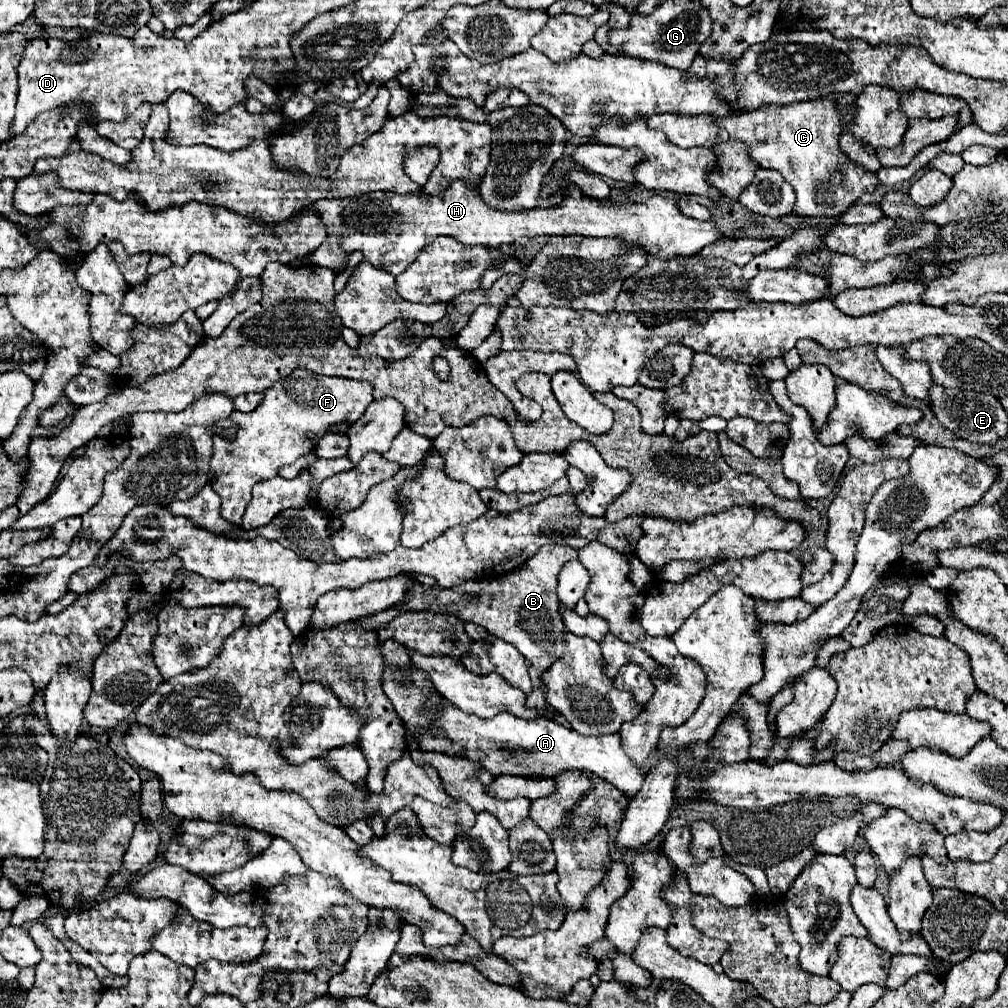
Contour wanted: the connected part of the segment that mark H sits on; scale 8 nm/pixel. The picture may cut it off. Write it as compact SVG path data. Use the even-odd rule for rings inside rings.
M455 181L453 187L449 187L441 195L425 195L425 193L413 193L413 195L399 195L391 191L373 191L365 193L359 197L349 197L349 199L321 199L315 203L317 211L325 219L327 225L327 241L317 249L317 253L311 253L311 263L327 267L335 273L341 273L345 267L347 255L351 251L361 251L369 263L373 263L379 269L385 269L393 275L403 273L413 257L429 245L435 237L439 235L449 235L455 237L457 241L465 245L485 245L485 247L499 247L505 243L517 243L523 237L537 237L537 235L585 235L585 237L621 237L629 245L641 245L647 253L659 255L663 259L669 259L673 255L693 255L699 249L725 239L723 233L717 231L713 221L699 221L691 219L681 213L677 201L673 197L649 197L643 203L623 203L623 205L613 205L613 203L593 203L593 201L583 201L581 199L581 189L573 185L571 195L567 201L563 201L559 207L549 207L549 209L529 209L525 213L499 213L497 209L489 209L479 199L477 187Z

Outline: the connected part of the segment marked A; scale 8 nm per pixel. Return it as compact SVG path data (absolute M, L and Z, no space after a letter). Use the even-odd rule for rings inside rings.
M443 697L441 703L421 709L421 715L427 717L431 725L417 737L421 751L437 751L469 759L479 763L495 777L503 773L519 777L553 777L561 771L587 771L607 779L629 797L635 797L635 793L641 789L645 773L657 763L657 755L651 753L647 765L635 767L625 757L619 735L579 735L559 721L547 717L521 719L513 713L501 711L491 719L481 719L477 715L463 713Z

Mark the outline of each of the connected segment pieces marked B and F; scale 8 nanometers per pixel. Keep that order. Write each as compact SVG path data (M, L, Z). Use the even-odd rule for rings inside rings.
M543 545L525 565L491 577L491 579L479 579L479 581L465 581L463 585L457 585L453 589L441 589L417 585L413 593L409 593L409 611L435 611L435 613L451 613L459 617L461 621L473 621L483 625L491 635L501 637L503 641L509 641L521 655L525 655L531 661L531 673L533 675L533 693L527 697L525 707L539 711L541 715L553 717L557 713L551 709L545 701L545 683L541 681L541 673L549 669L549 661L561 653L561 629L565 629L559 605L557 605L557 575L561 571L561 565L565 561L577 559L577 551L567 545ZM465 595L475 595L475 599L465 599Z
M293 369L291 375L275 381L273 387L269 387L263 393L261 405L257 405L251 413L233 411L231 421L237 425L235 439L225 439L221 435L213 437L213 457L209 467L209 485L219 493L221 497L221 517L227 519L233 525L241 525L243 513L251 501L251 489L261 479L277 477L279 467L293 463L297 457L301 457L307 451L313 451L317 445L317 439L323 437L333 423L355 423L365 409L371 403L371 383L369 381L355 381L345 377L329 377L319 375L305 369Z

